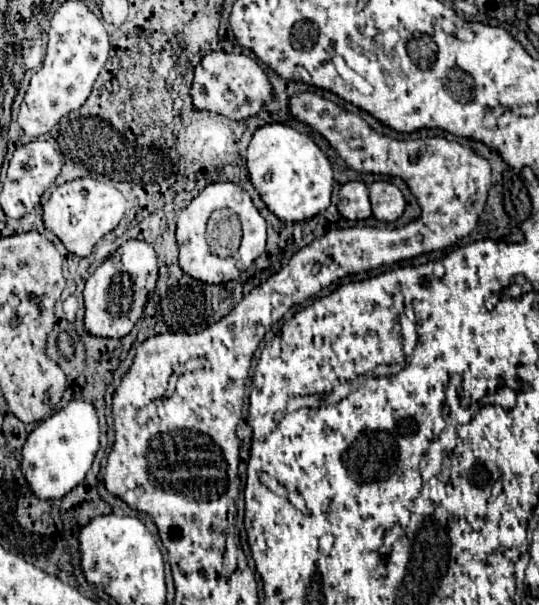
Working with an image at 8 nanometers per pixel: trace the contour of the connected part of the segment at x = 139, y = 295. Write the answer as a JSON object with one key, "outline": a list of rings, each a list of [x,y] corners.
{"outline":[[[129,240],[117,252],[107,258],[85,282],[85,330],[91,336],[103,338],[123,338],[127,336],[135,322],[141,318],[149,294],[155,290],[157,282],[157,256],[151,244],[141,240]]]}

